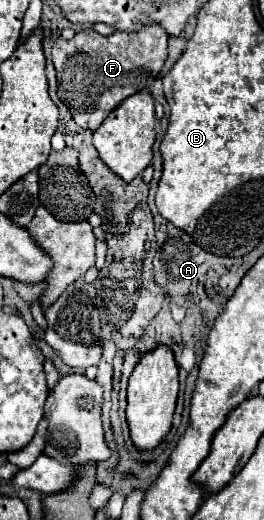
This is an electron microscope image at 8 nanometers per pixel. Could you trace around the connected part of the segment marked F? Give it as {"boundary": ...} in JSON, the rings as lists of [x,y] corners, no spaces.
{"boundary":[[[158,25],[134,33],[116,31],[110,37],[102,37],[94,29],[78,31],[70,41],[58,37],[52,47],[52,61],[58,73],[58,97],[68,105],[80,127],[94,131],[126,97],[154,83],[166,61],[166,43],[168,35]]]}

